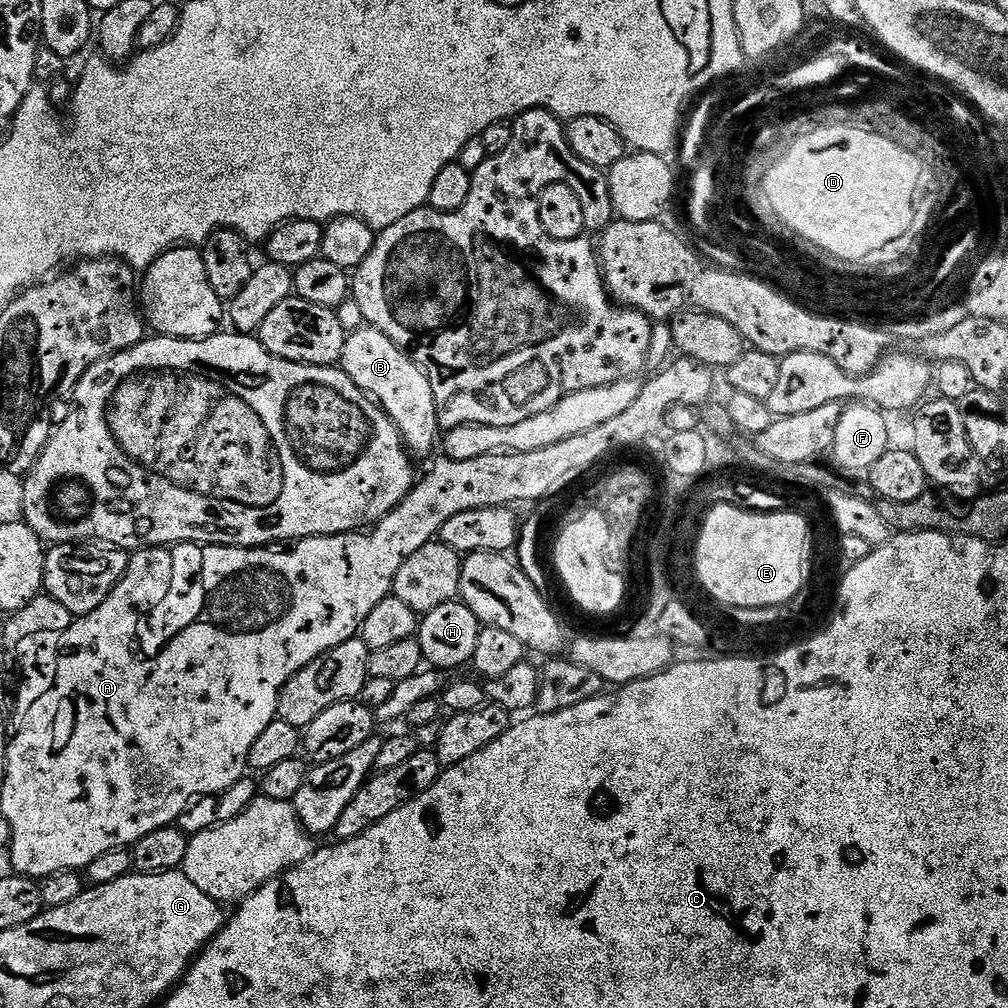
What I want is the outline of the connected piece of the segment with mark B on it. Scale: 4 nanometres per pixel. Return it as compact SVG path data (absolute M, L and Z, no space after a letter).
M371 326L351 333L344 342L342 370L396 423L400 438L413 457L431 457L435 448L437 451L442 429L436 413L434 390L430 390L426 374L422 374L419 366L398 345L390 342L386 334Z

